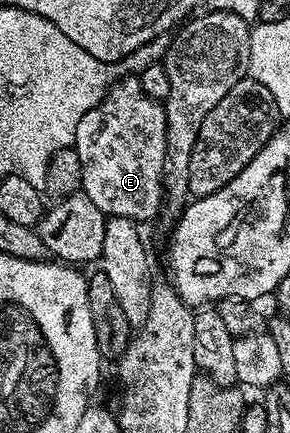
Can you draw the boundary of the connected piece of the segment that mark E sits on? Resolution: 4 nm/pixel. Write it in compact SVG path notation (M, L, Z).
M118 77L106 89L103 100L75 132L73 146L83 168L81 190L107 216L130 218L145 224L163 210L166 201L165 159L169 157L165 107L143 92L140 77Z

